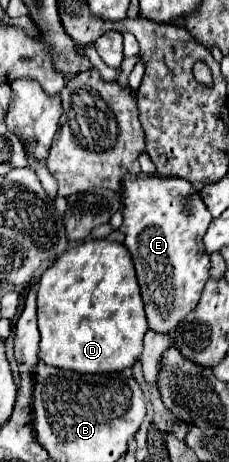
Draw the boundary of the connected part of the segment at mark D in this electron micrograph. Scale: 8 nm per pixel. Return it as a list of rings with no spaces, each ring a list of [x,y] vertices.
[[[86,240],[64,252],[38,282],[38,358],[56,368],[100,374],[130,368],[148,330],[130,252],[124,244]]]

